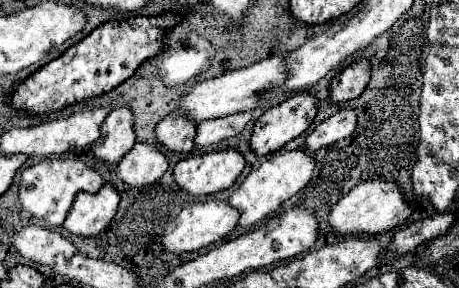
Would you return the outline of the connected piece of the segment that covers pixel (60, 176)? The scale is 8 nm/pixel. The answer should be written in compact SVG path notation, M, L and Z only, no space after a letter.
M44 158L40 164L34 164L22 172L20 204L32 216L44 218L50 226L62 226L76 194L82 190L96 192L102 184L102 174L94 166L86 164L82 158Z

